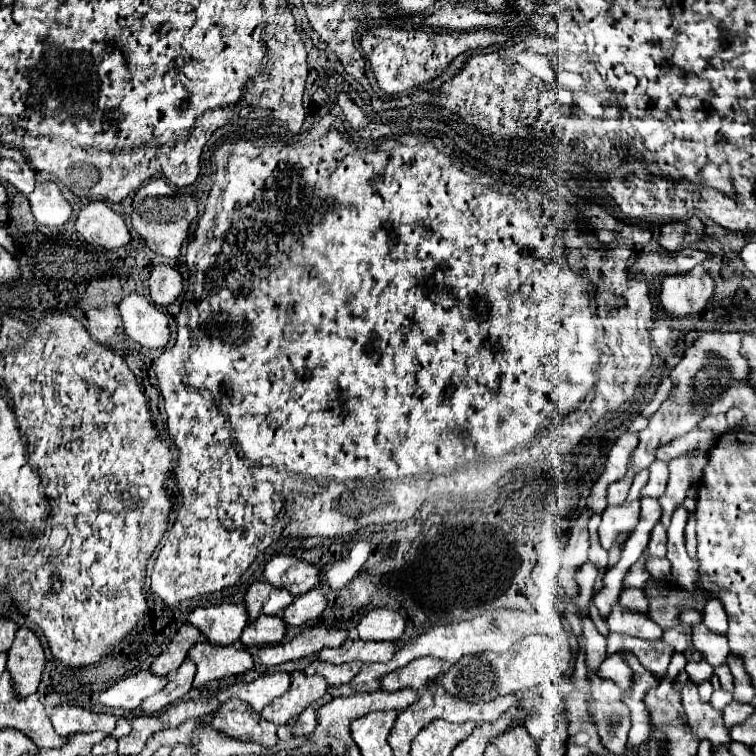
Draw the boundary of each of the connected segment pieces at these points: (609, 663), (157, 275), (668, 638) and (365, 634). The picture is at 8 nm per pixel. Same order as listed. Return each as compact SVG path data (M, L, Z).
M609 655L601 665L599 665L599 677L603 679L613 679L623 691L629 689L631 685L631 669L627 667L627 663L619 657L619 655Z
M157 263L149 275L149 291L151 299L157 305L173 303L181 293L181 275L175 267Z
M673 627L663 631L663 641L669 643L677 653L683 653L691 641L691 627Z
M373 609L357 625L363 641L397 641L405 629L405 619L393 609Z

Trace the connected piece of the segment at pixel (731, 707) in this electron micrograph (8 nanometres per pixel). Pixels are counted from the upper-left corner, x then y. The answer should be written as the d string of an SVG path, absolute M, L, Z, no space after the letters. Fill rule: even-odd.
M731 701L725 709L723 709L723 723L727 729L731 729L733 725L741 725L745 719L749 719L753 715L753 705L741 705L737 701Z

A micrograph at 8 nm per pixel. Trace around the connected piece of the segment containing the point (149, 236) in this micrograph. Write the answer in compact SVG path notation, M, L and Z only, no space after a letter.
M153 179L145 187L139 187L133 197L133 213L131 223L135 231L145 239L151 251L157 255L177 259L183 241L187 239L187 231L191 221L197 217L197 203L191 195L179 193L165 179Z

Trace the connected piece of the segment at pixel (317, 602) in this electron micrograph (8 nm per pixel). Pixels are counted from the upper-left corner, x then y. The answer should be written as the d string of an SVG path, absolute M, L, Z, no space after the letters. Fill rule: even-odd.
M321 587L311 589L307 595L299 595L285 611L283 611L283 621L287 625L303 625L307 621L317 619L327 607L327 597Z

